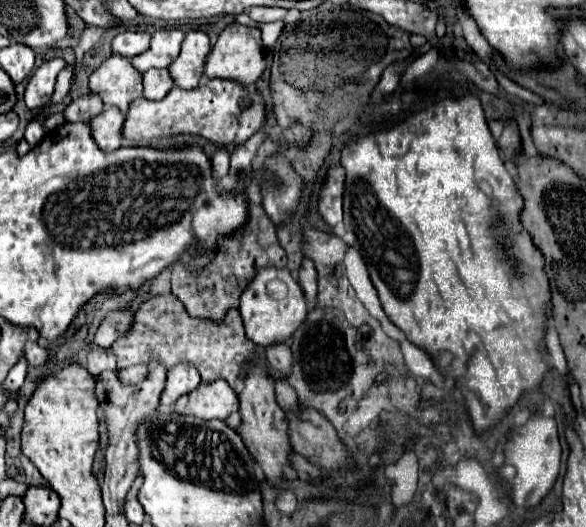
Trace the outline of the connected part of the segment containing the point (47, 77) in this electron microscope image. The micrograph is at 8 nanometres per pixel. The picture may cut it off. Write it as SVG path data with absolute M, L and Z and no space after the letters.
M50 59L46 63L42 63L36 73L30 77L28 85L26 85L26 93L24 93L24 101L30 109L44 109L52 95L54 95L54 83L56 83L56 75L66 67L64 59Z

